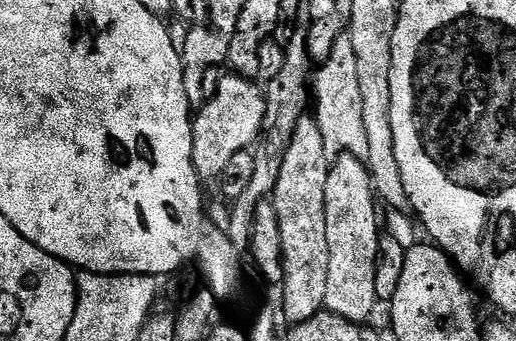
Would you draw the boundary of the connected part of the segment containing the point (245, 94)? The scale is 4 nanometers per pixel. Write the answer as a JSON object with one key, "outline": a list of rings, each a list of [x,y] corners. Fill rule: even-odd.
{"outline":[[[240,76],[228,77],[218,84],[213,99],[202,108],[201,115],[193,118],[193,163],[198,178],[202,180],[220,179],[231,159],[239,152],[249,150],[265,129],[265,94],[262,87],[250,84]]]}

